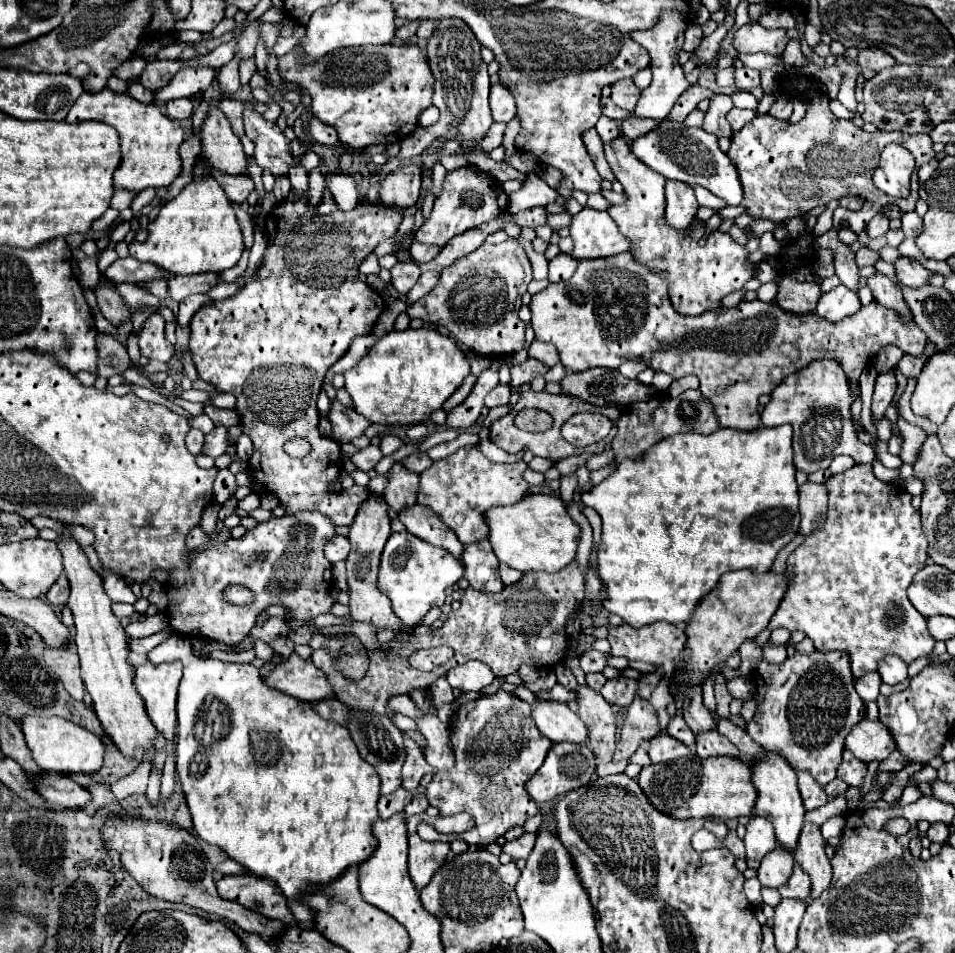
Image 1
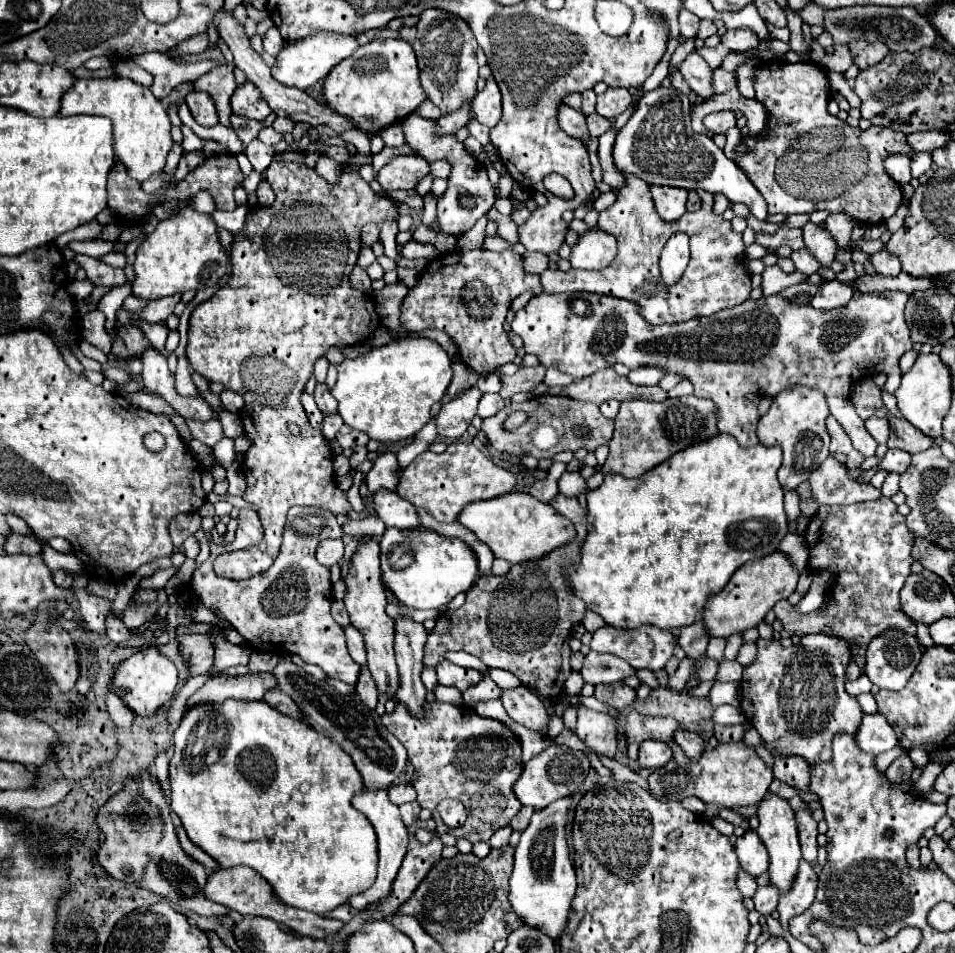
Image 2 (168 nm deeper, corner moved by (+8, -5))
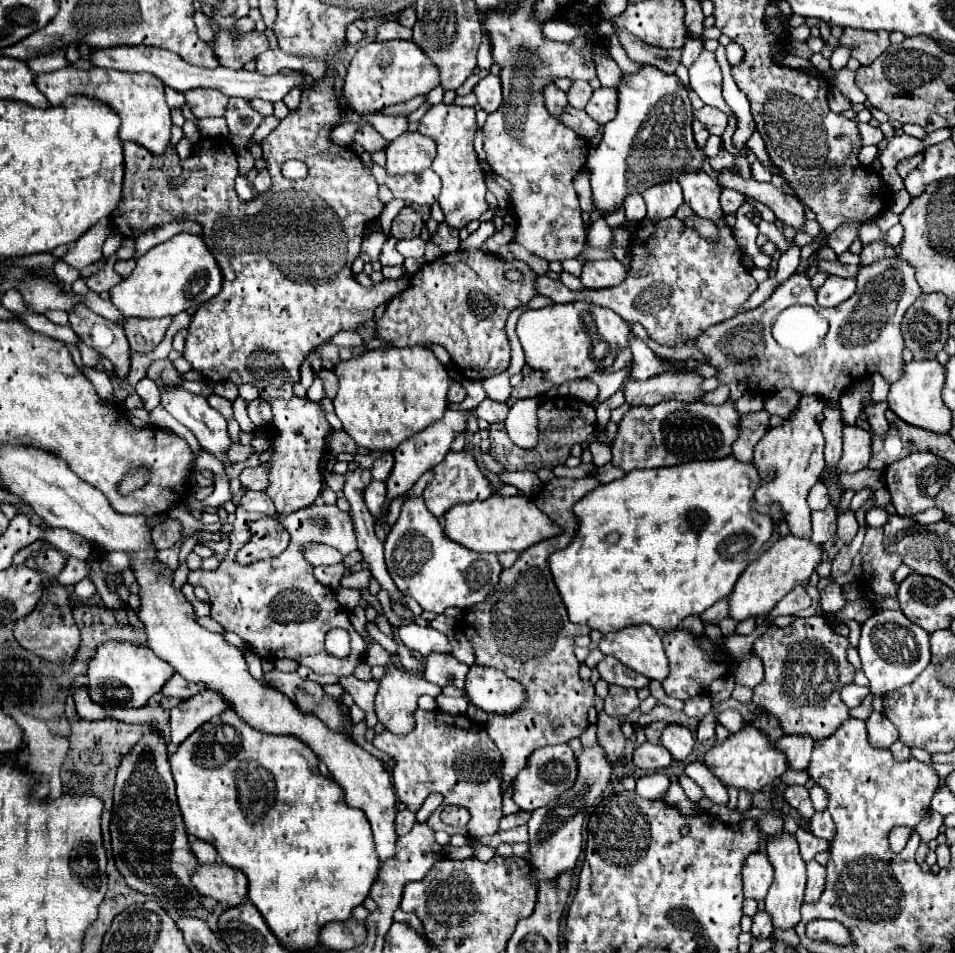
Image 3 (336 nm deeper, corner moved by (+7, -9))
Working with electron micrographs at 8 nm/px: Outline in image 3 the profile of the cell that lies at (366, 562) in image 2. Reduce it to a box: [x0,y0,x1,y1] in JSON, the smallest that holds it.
[376,664,442,734]

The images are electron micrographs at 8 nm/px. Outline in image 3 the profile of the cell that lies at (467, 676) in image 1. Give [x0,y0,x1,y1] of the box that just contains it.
[426,654,470,690]

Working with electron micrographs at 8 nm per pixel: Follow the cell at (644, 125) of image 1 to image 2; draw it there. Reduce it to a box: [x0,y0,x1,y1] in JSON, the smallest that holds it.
[585,114,613,138]

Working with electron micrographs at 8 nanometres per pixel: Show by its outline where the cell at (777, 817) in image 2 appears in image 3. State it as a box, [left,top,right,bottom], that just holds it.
[766,830,806,928]

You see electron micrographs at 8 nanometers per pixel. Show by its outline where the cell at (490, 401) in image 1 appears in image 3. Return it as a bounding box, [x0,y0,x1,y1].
[476,398,508,424]

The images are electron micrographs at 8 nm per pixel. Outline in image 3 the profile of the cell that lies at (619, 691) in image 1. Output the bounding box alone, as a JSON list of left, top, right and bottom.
[604,684,640,716]

